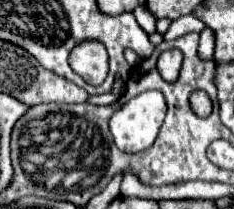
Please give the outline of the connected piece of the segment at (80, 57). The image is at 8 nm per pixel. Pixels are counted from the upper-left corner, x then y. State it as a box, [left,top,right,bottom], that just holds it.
[70,41,107,85]

